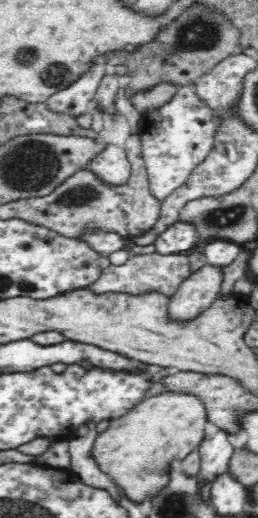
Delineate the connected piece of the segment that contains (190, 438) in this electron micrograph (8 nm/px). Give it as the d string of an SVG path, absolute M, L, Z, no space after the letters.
M161 393L144 400L125 416L112 420L107 430L100 433L94 442L91 455L101 472L108 474L123 494L134 502L151 502L170 480L170 473L178 462L200 447L207 426L206 408L196 396L182 393Z

